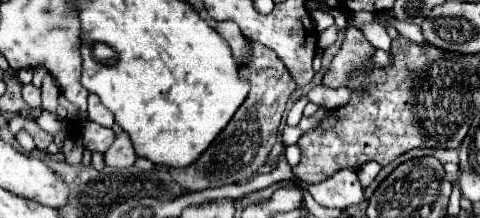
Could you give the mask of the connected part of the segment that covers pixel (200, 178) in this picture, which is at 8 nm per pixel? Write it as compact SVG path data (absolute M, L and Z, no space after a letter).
M248 41L252 51L248 61L240 65L240 77L248 79L252 83L252 89L246 97L246 101L240 105L240 109L234 113L232 121L226 125L226 129L214 139L214 143L202 153L202 157L184 169L170 169L170 175L190 191L204 191L212 187L222 187L230 183L242 183L254 177L260 165L268 159L276 137L280 119L286 109L286 101L296 89L296 83L292 75L286 71L284 63L278 59L278 55L264 47L262 43Z

